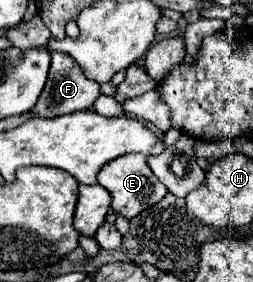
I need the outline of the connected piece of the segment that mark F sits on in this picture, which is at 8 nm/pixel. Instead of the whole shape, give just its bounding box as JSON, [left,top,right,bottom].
[31,52,101,118]

